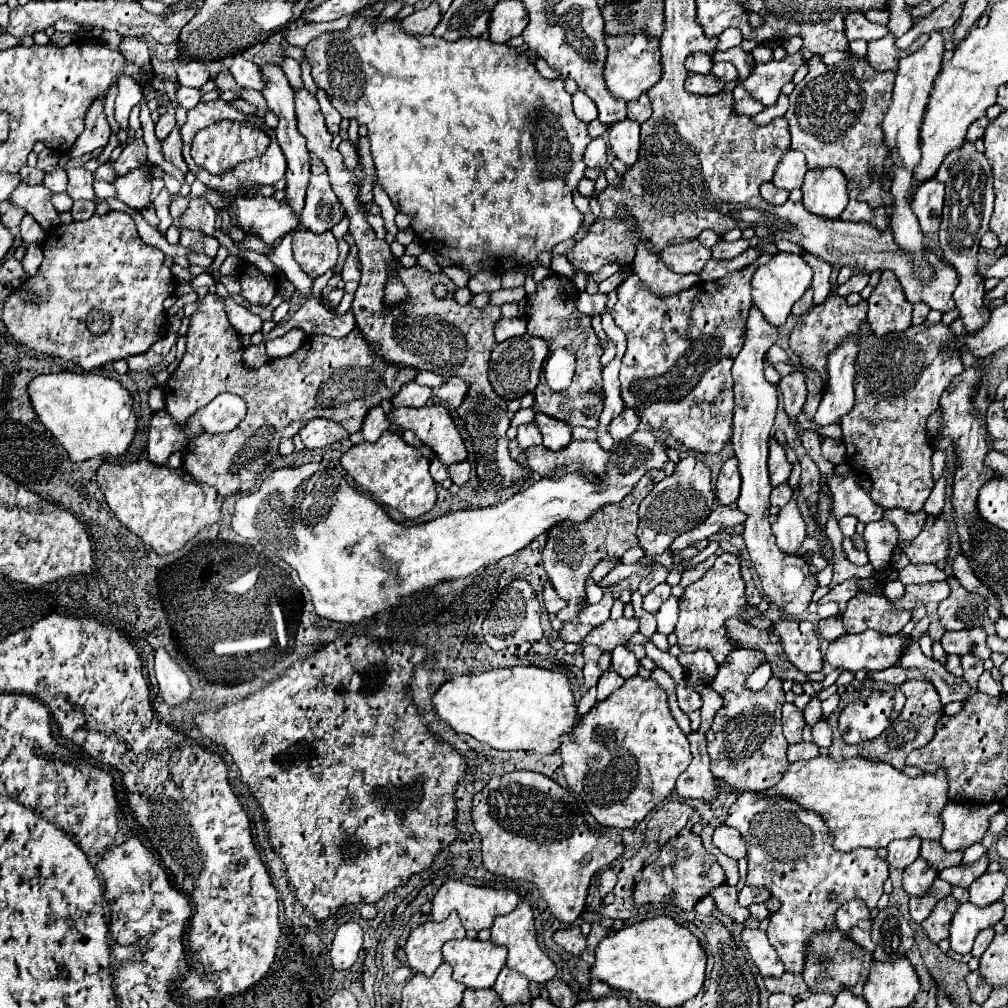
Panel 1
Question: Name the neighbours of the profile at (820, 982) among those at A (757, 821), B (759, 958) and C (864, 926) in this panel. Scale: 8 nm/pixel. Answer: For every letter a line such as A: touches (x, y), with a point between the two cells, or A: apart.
A: touches (809, 946)
B: apart
C: touches (858, 945)

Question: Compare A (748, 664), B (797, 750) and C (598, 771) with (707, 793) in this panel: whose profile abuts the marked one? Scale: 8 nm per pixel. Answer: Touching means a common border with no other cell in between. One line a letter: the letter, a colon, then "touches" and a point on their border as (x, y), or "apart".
A: touches (709, 756)
B: apart
C: touches (688, 764)

